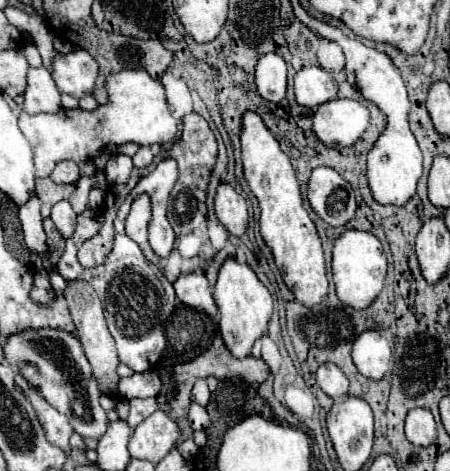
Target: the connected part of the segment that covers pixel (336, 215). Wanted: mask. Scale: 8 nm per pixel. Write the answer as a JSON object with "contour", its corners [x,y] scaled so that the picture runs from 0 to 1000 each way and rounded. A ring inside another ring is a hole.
{"contour":[[[736,355],[696,359],[682,393],[682,423],[696,448],[740,482],[771,478],[793,439],[780,393]]]}

